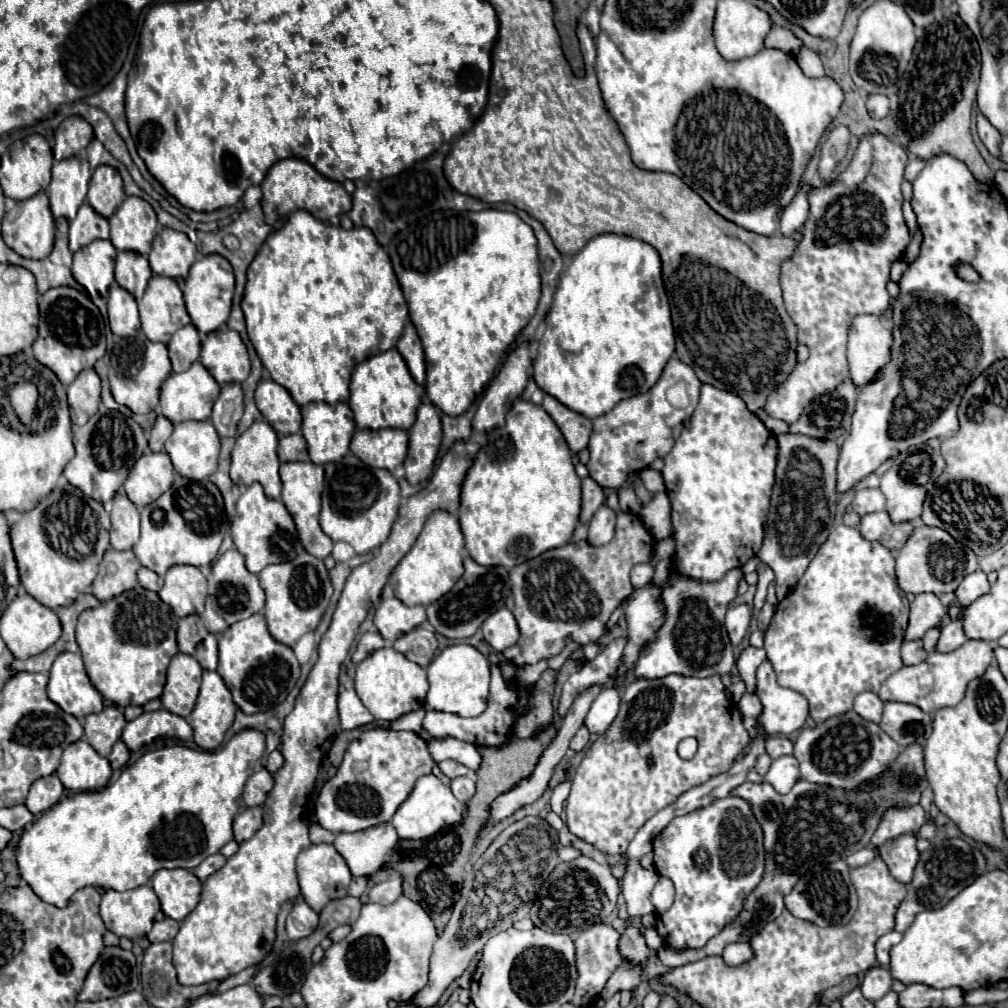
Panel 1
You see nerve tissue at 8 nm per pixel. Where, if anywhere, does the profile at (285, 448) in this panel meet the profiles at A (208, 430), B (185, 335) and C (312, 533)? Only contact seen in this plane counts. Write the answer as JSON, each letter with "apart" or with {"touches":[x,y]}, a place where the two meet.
{"A":"apart","B":"apart","C":{"touches":[295,460]}}

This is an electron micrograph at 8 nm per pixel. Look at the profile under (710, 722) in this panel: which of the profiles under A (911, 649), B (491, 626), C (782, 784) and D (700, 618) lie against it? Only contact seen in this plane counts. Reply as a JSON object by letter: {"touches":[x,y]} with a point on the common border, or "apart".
{"A":"apart","B":"apart","C":"apart","D":{"touches":[680,674]}}

